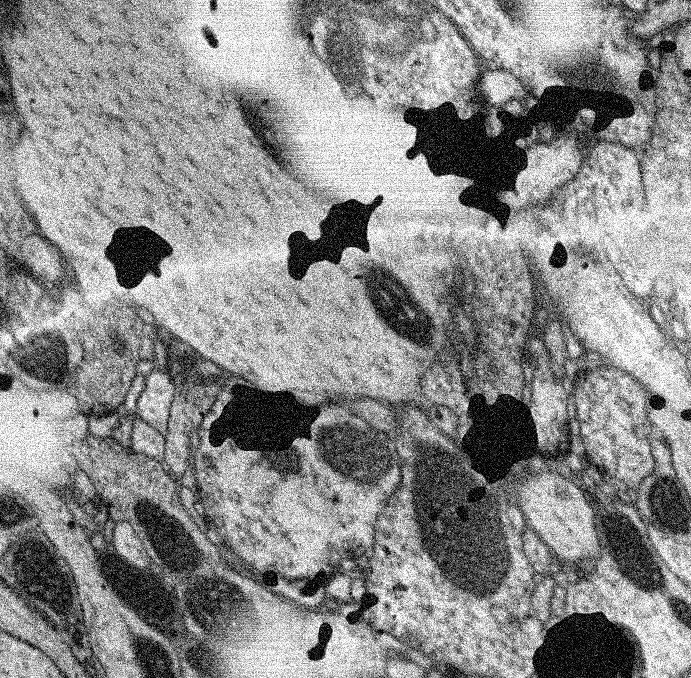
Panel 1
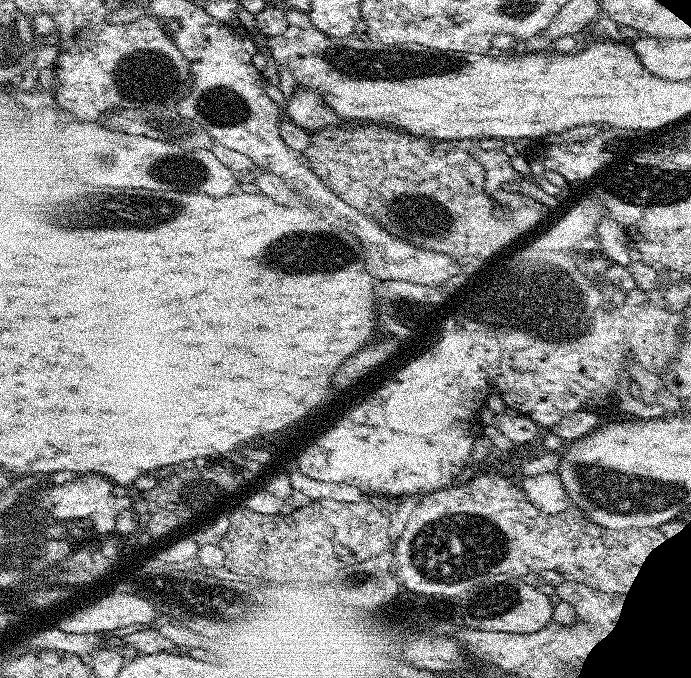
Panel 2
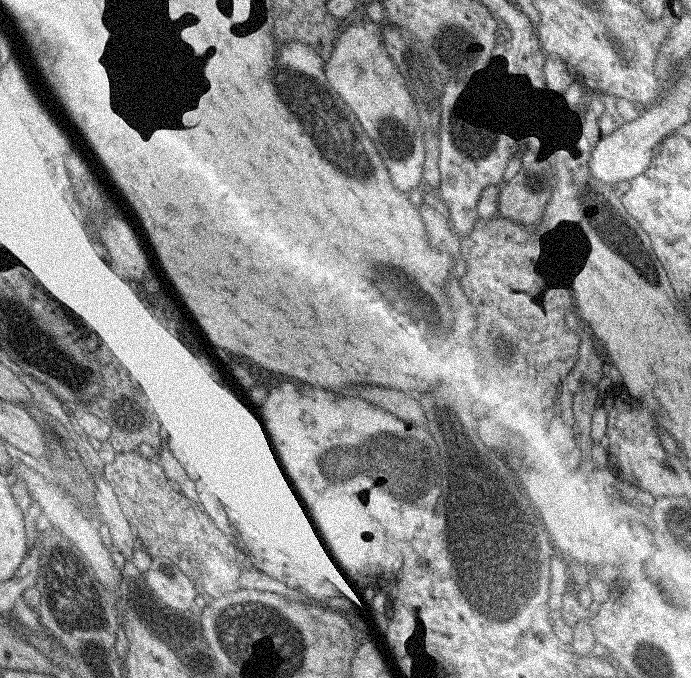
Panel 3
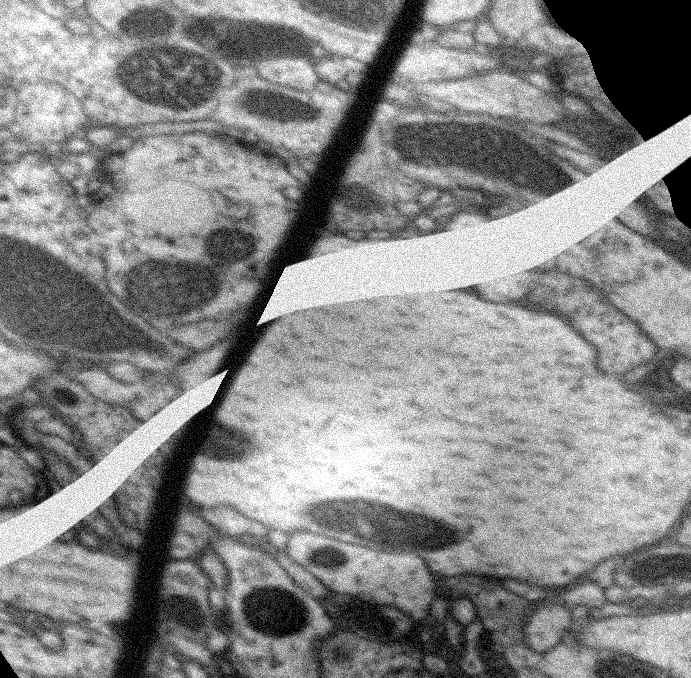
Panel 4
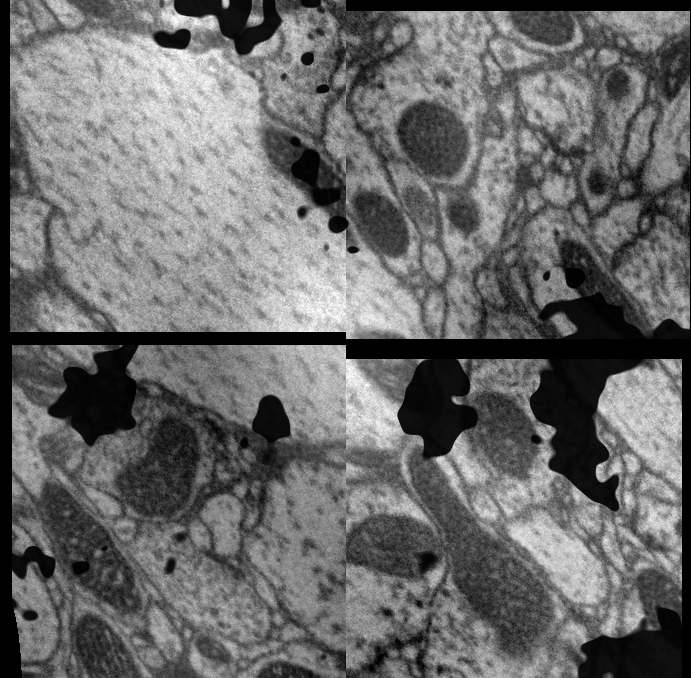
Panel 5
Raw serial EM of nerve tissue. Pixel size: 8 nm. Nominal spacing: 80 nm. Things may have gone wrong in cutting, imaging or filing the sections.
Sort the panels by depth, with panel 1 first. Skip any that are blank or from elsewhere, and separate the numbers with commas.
1, 4, 3, 2, 5

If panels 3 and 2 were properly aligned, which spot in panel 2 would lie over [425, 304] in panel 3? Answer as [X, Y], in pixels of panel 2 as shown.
[339, 238]

